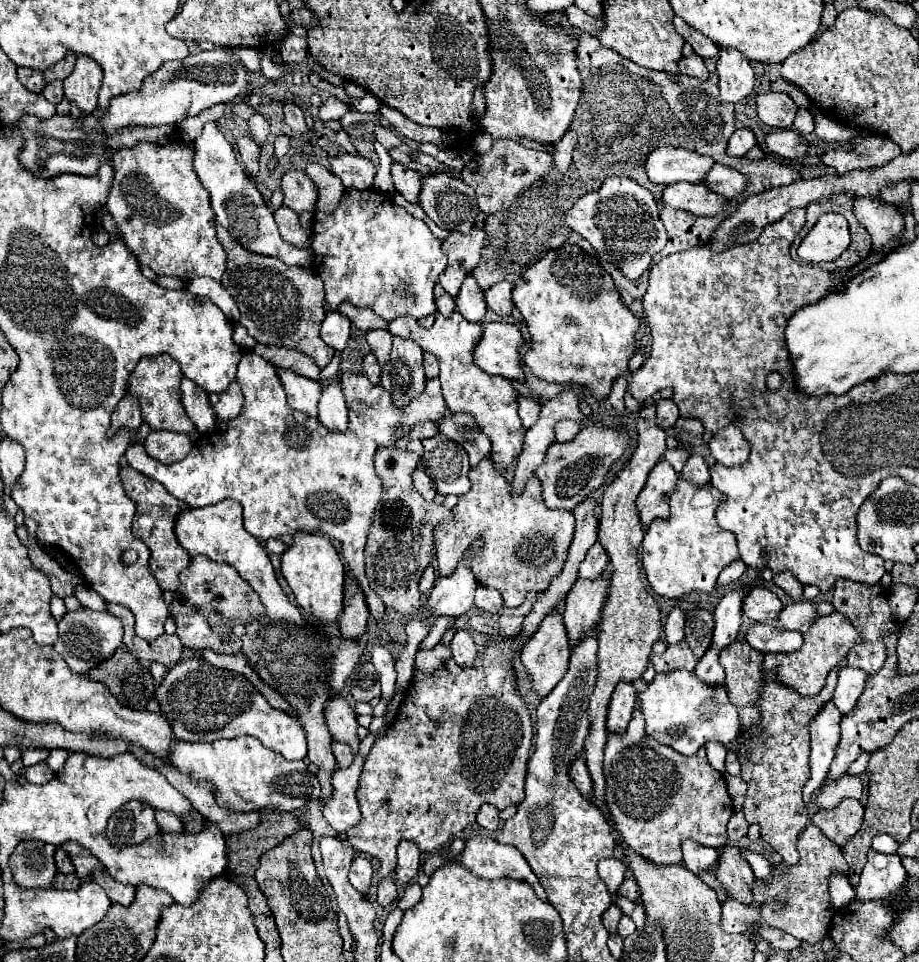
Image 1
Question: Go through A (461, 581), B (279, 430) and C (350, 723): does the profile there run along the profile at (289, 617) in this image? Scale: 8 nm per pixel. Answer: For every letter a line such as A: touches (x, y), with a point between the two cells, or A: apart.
A: apart
B: touches (242, 513)
C: touches (325, 720)

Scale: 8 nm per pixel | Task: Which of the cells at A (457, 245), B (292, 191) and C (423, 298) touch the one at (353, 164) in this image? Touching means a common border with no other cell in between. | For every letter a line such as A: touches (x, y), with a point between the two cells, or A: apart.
A: apart
B: apart
C: touches (359, 188)

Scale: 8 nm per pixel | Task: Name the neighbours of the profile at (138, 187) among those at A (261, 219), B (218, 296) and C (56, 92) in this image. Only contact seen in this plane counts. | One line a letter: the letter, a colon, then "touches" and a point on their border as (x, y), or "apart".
A: touches (202, 185)
B: touches (203, 276)
C: apart

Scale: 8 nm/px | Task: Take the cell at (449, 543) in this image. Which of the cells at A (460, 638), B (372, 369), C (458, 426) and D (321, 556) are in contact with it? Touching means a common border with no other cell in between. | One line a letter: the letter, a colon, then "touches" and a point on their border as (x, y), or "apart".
A: apart
B: apart
C: touches (480, 461)
D: apart

